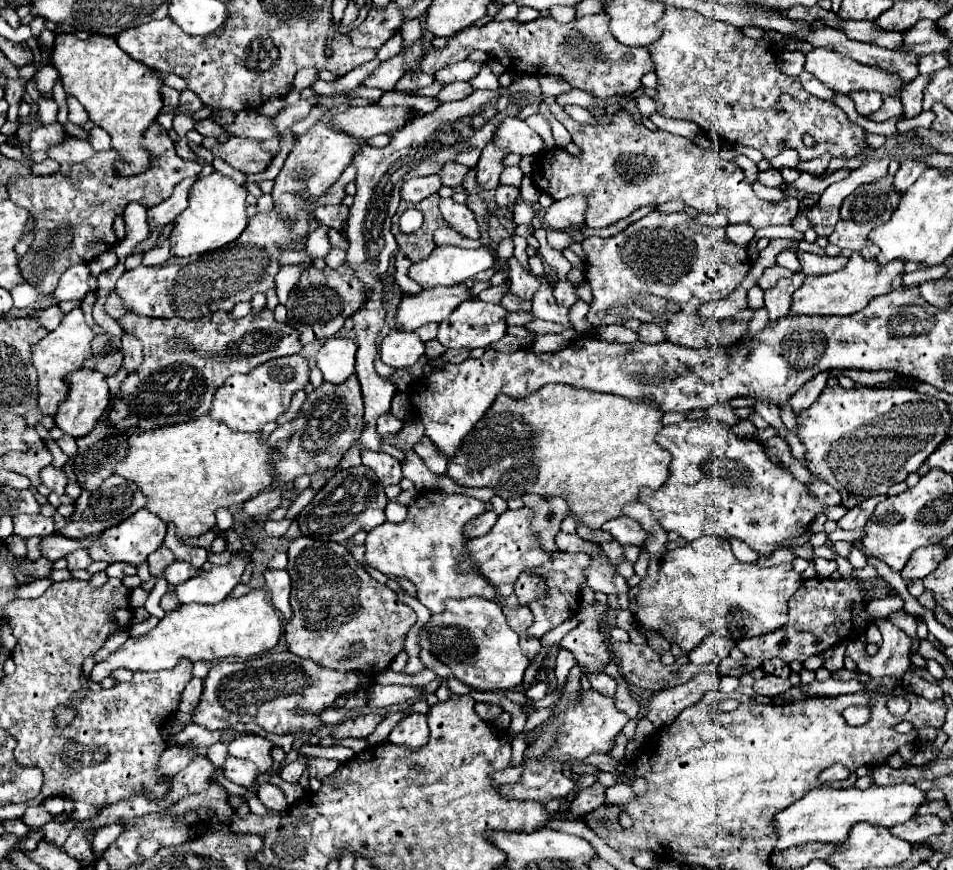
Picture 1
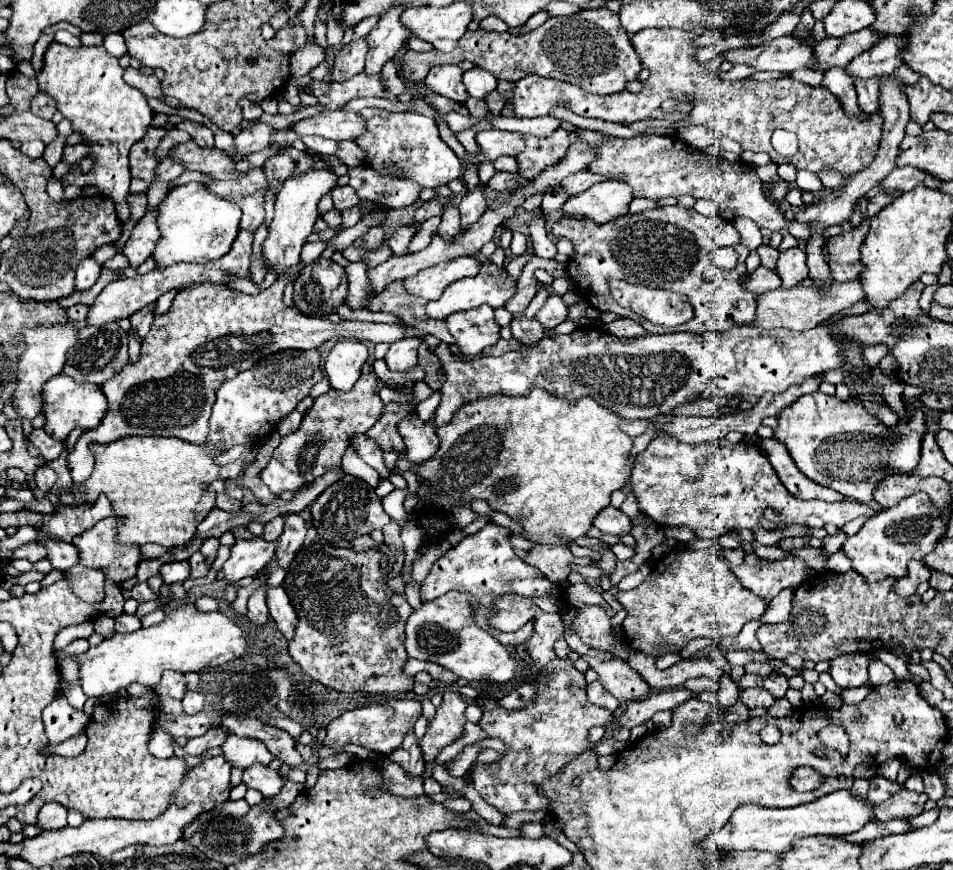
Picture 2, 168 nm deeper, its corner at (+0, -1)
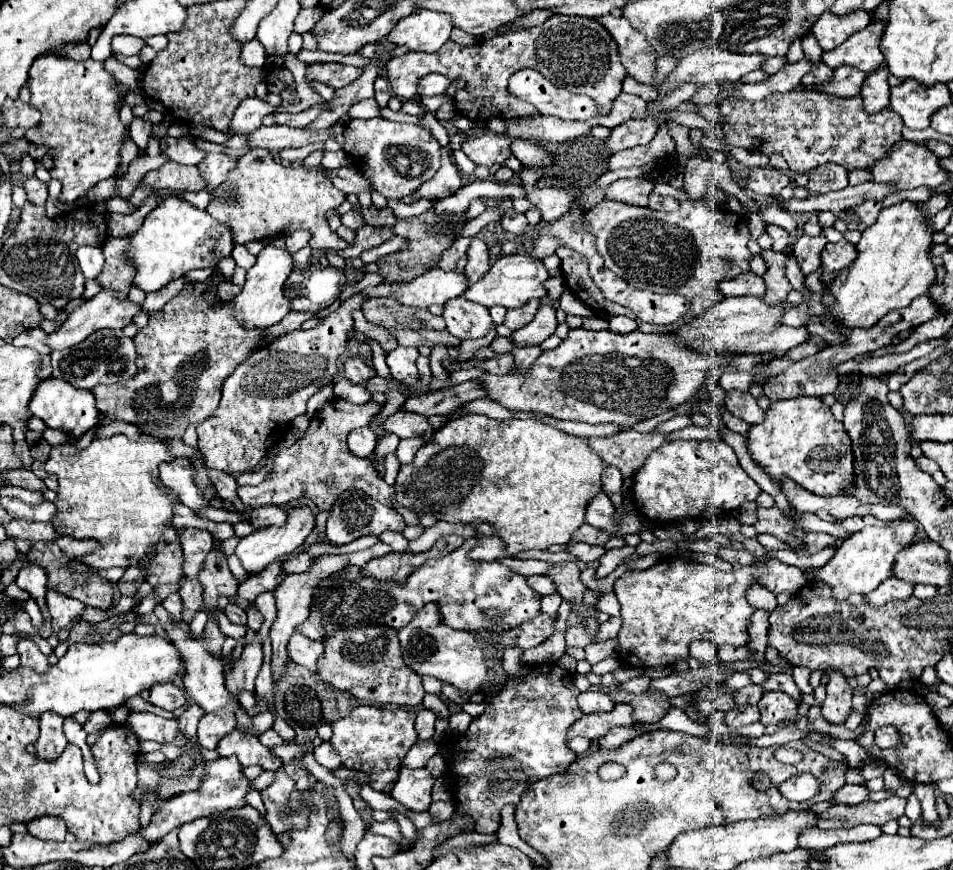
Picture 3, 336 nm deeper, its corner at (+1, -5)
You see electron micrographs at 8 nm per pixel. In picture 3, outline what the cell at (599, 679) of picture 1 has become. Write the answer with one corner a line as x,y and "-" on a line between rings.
587,690
587,692
581,692
577,696
577,702
579,702
579,708
583,714
599,714
599,712
611,712
611,708
615,706
615,702
607,696
607,694
601,694
601,692
593,692
593,690

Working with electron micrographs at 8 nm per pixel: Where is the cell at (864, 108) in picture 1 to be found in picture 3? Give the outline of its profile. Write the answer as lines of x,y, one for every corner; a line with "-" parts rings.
879,66
875,72
867,74
867,80
861,88
861,98
867,112
881,112
889,106
889,82
887,82
887,66

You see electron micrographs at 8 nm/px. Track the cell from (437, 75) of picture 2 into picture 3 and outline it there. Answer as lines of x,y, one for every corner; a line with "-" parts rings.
427,74
423,80
419,80
417,92
421,96
435,96
435,94
443,94
449,84
451,82
441,74

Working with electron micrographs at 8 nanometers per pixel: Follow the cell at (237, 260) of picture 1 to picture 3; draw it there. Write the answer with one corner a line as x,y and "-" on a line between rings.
101,290
95,298
83,302
79,308
73,310
73,314
69,314
69,318
53,332
47,336
45,344
51,348
51,350
63,350
63,348
71,348
79,342
83,342
91,332
97,332
101,328
125,328
133,316
139,312
139,306
133,304
131,300
119,300
115,292
109,292
109,290

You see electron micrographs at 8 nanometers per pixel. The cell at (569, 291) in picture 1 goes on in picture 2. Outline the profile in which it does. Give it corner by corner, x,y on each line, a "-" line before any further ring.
552,294
552,296
546,300
544,308
536,314
536,320
538,320
544,328
556,328
560,322
566,320
566,316
568,316
568,306
566,306
566,302
562,300
562,296

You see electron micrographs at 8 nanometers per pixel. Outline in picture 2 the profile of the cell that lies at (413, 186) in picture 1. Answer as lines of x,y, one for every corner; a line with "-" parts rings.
360,166
360,168
352,168
350,170
350,186
356,190
356,194
362,200
378,200
380,204
388,206
388,208
408,208
412,204
416,204
420,200
420,184
412,184
412,180
390,180
386,176
380,176
378,172
374,172
374,168
368,166

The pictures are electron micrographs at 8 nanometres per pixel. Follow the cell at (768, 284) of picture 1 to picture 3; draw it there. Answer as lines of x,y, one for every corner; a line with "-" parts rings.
745,272
743,276
737,276
733,280
723,280
719,290
723,292
723,296
763,296
765,282
761,276

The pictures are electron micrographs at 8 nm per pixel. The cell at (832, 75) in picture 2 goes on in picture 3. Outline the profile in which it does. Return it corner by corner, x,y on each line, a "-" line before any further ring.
823,62
815,64
815,68
811,68
811,72
807,72
807,76
803,76
803,82
801,84
823,84
831,78
831,68
827,68

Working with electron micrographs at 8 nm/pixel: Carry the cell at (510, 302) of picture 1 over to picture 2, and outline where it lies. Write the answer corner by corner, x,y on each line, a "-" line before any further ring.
514,314
514,320
510,324
514,338
518,338
526,346
536,344
540,338
544,338
544,328
540,326
538,320
526,318
526,324
522,324
522,318
524,318
524,314

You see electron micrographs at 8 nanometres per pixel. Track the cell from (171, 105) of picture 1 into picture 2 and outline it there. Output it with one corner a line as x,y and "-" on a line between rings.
126,68
124,80
126,80
130,86
138,88
146,98
156,98
156,100
164,102
162,86
160,86
160,82
158,82
154,76
142,76
142,74
138,74
134,68

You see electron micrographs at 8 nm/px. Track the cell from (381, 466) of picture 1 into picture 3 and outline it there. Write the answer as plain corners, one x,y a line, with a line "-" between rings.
359,428
349,432
347,436
347,446
355,456
363,456
369,458
377,446
377,436
371,432
371,428

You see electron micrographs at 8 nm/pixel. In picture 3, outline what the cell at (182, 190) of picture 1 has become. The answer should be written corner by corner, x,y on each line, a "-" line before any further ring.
109,236
105,240
103,254
105,254
105,266
103,272
95,278
95,282
101,288
119,292
119,296
127,296
131,290
131,280
135,276
135,268
127,262
125,250
129,246
129,238
113,238

